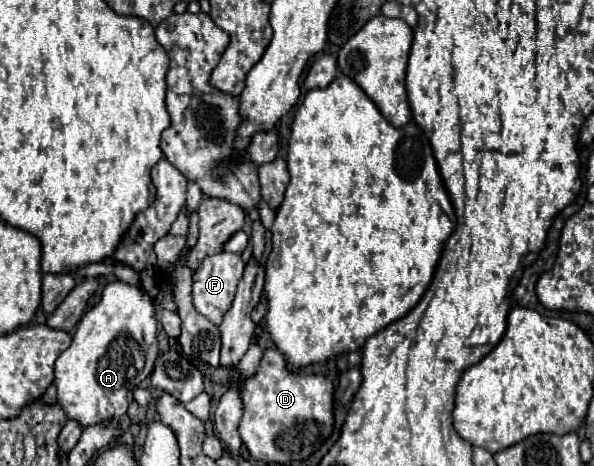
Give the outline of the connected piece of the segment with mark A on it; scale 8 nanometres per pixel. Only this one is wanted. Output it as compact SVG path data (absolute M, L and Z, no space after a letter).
M121 280L107 282L101 300L85 312L73 334L71 346L55 362L57 402L67 412L67 418L77 420L83 428L105 420L119 420L127 412L127 392L135 390L145 378L151 376L157 358L157 318L151 296L141 284L127 284Z

